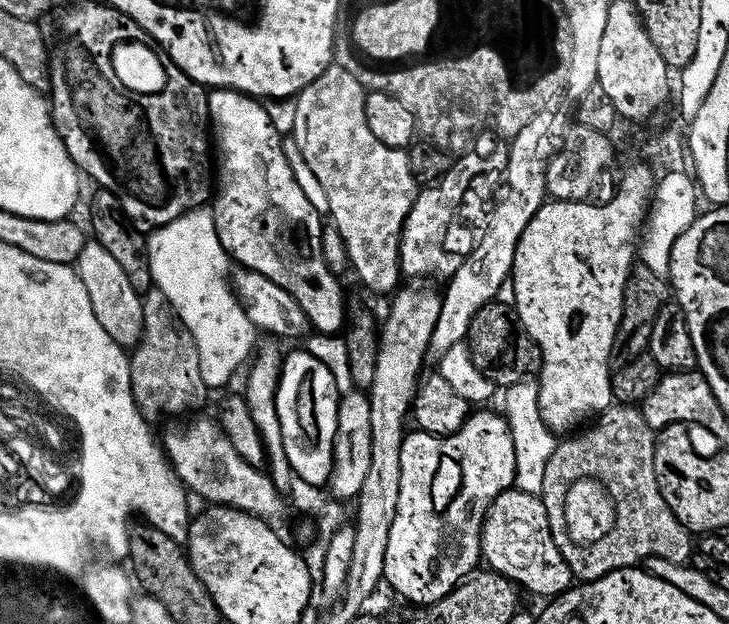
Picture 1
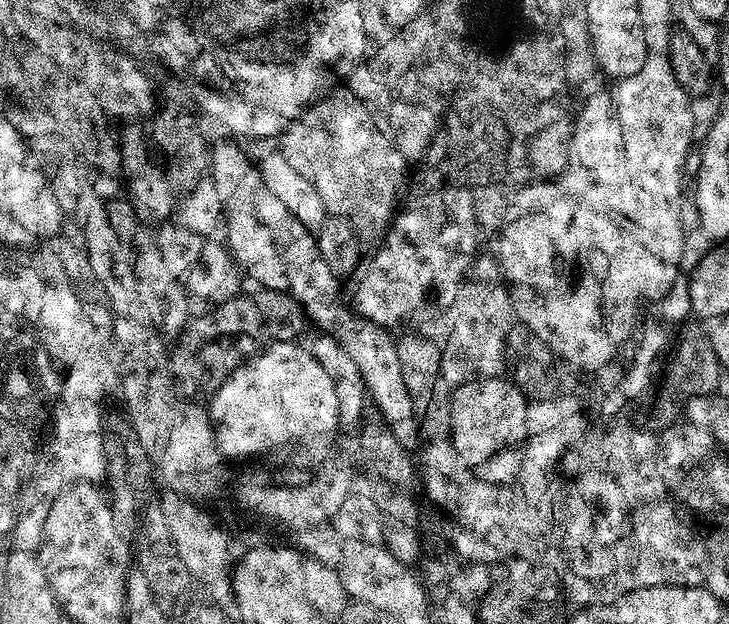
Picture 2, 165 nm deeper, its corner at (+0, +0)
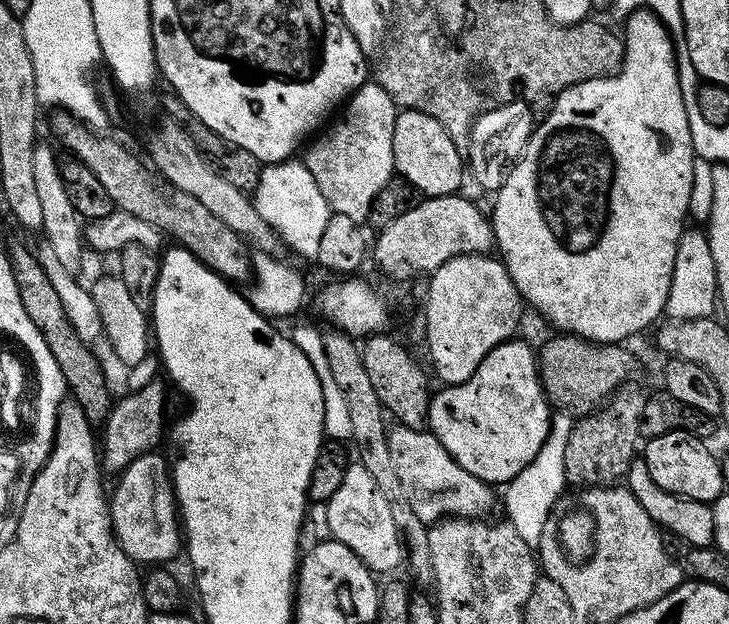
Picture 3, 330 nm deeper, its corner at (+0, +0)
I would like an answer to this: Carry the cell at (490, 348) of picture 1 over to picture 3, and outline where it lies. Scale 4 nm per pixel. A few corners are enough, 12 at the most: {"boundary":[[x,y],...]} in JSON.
{"boundary":[[552,335],[538,348],[556,412],[592,415],[636,368],[620,344]]}

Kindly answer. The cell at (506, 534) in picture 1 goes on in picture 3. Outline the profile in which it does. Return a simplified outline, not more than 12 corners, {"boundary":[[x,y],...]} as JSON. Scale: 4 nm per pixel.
{"boundary":[[392,426],[389,452],[422,522],[480,518],[493,489],[435,431]]}

